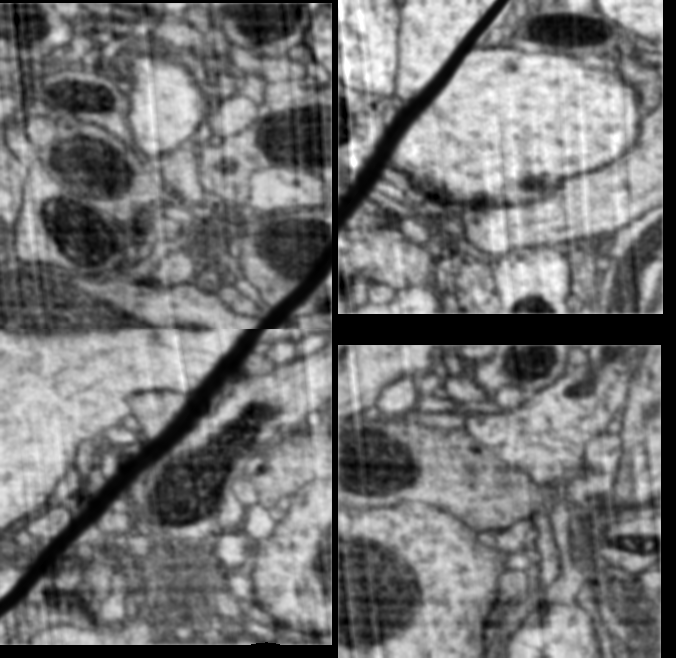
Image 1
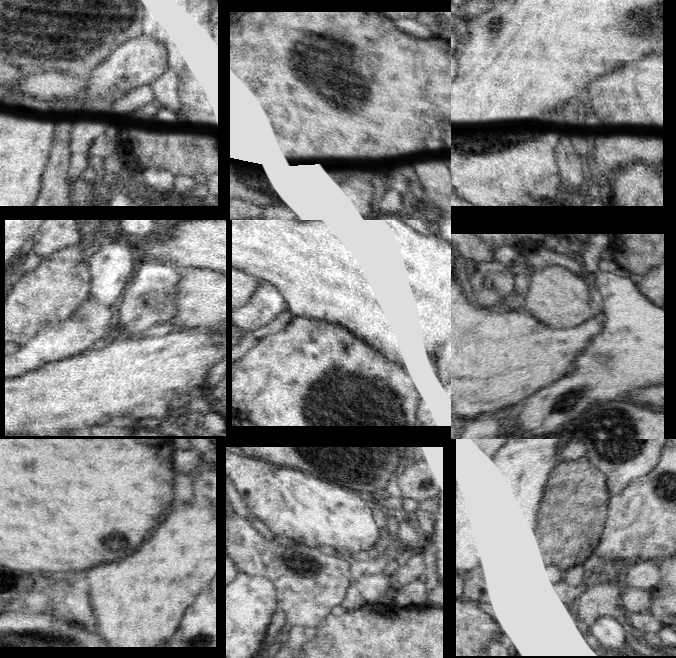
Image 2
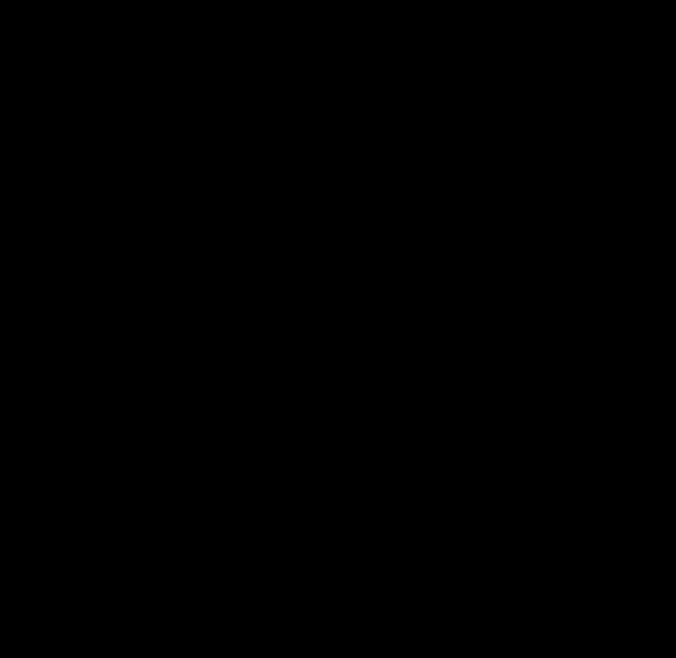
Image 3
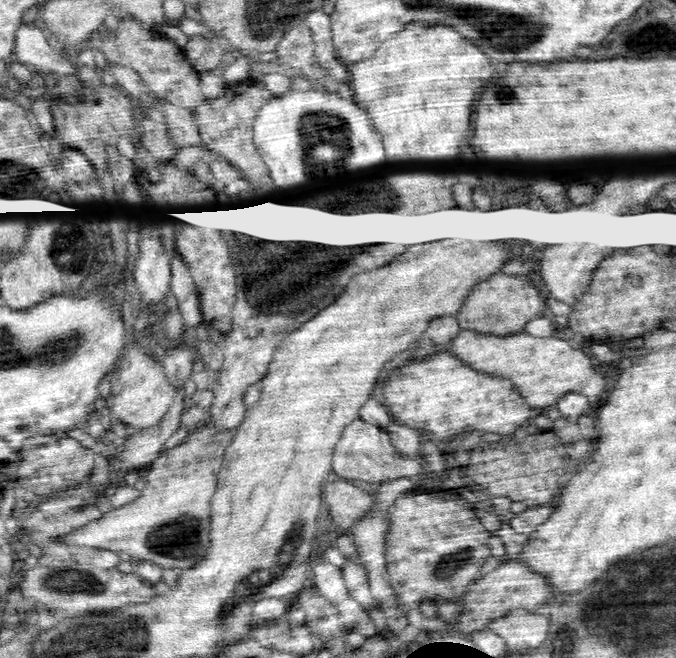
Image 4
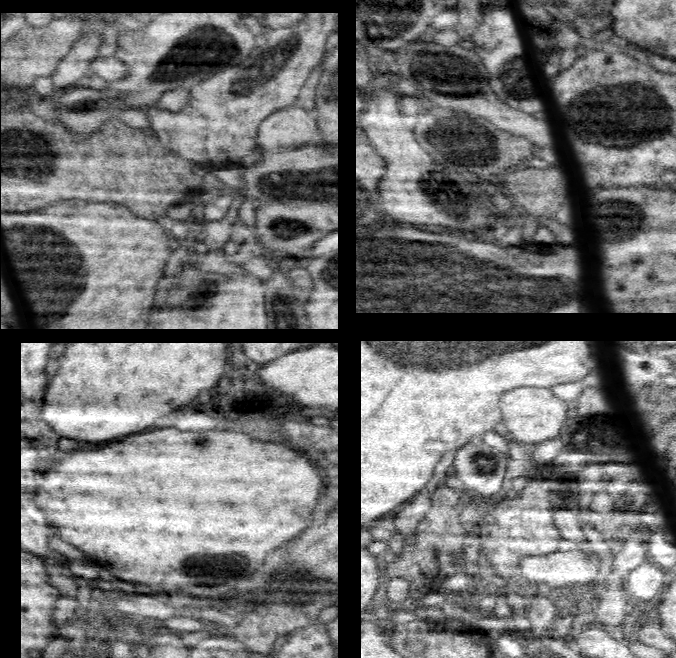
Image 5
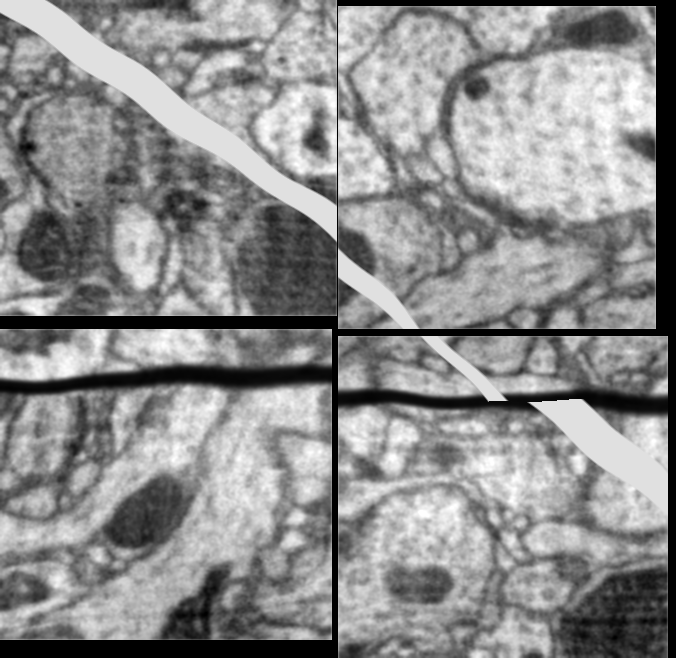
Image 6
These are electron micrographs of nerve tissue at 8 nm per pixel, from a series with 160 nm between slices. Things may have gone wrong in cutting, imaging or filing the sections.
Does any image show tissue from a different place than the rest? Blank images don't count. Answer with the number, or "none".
none

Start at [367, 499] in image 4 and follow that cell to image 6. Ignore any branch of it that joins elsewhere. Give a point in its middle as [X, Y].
[315, 462]

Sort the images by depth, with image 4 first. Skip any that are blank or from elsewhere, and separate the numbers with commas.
4, 6, 2, 1, 5

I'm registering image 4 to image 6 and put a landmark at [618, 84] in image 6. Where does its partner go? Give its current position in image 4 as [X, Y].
[653, 102]

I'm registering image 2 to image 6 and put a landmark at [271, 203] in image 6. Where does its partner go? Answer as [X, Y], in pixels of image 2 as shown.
[356, 488]

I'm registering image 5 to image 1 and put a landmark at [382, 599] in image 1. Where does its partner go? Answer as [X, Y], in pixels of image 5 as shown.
[49, 285]

